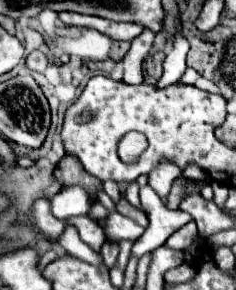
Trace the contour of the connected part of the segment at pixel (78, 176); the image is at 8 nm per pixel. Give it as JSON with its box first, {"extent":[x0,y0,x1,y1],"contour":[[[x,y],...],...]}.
{"extent":[54,155,102,203],"contour":[[[64,155],[56,169],[54,169],[54,179],[62,183],[62,187],[70,187],[70,185],[80,185],[88,191],[92,203],[98,203],[98,189],[102,189],[102,181],[96,179],[94,175],[90,175],[88,171],[84,171],[84,167],[80,165],[76,155]]]}

